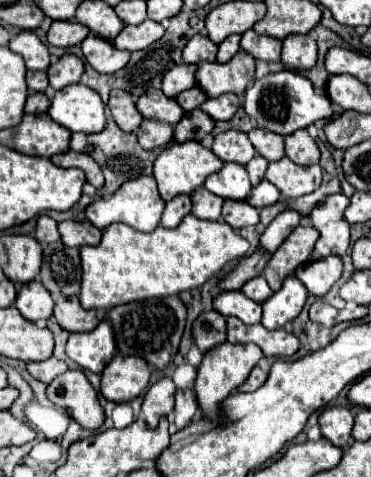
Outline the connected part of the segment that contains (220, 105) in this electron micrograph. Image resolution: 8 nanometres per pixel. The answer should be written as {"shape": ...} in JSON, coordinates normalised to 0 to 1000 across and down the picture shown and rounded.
{"shape":[[[606,195],[606,199],[585,203],[585,208],[558,208],[558,212],[542,220],[542,229],[547,229],[563,245],[574,245],[580,254],[612,254],[612,249],[623,249],[623,245],[633,241],[633,233],[644,229],[639,199]]]}

